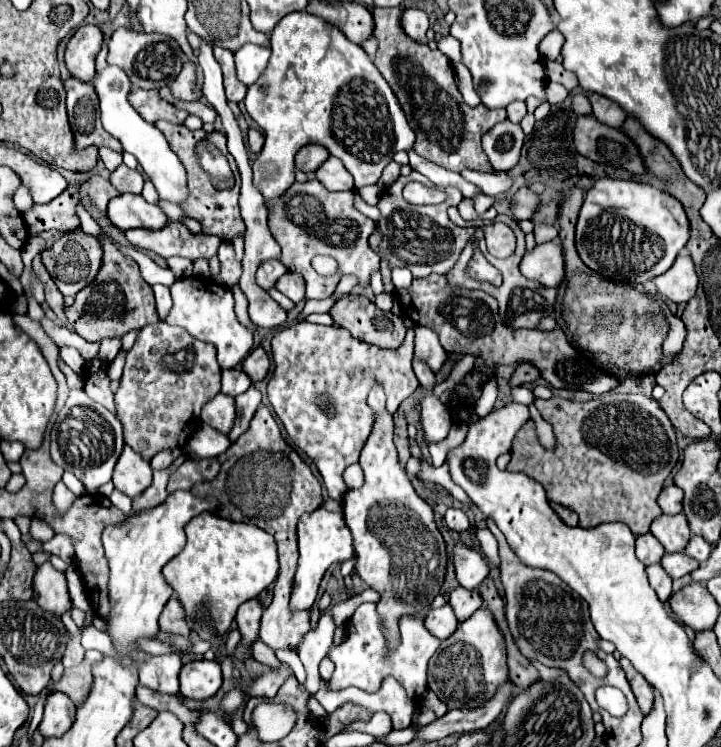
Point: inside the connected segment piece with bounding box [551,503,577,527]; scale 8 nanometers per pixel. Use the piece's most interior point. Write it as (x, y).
(567, 516)

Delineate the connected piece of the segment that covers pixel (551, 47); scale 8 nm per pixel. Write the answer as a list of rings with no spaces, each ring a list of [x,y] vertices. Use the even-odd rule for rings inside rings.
[[[553,29],[553,31],[539,43],[539,53],[541,53],[545,59],[555,61],[555,59],[559,57],[559,53],[561,53],[563,41],[565,41],[563,35],[561,35],[557,29]]]

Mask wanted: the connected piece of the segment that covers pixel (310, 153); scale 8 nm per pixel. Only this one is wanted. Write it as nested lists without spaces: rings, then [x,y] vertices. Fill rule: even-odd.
[[[305,145],[299,149],[295,157],[295,165],[305,173],[313,173],[317,171],[319,165],[323,165],[323,161],[327,161],[327,157],[329,157],[329,151],[323,145]]]

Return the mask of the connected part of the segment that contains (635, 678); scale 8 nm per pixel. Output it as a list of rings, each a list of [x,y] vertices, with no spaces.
[[[619,659],[619,663],[621,663],[623,671],[627,673],[627,681],[629,681],[629,685],[631,685],[631,689],[633,689],[633,693],[637,697],[637,703],[641,705],[641,711],[649,713],[651,703],[653,703],[653,689],[651,689],[651,685],[635,671],[635,667],[631,667],[629,659]]]

